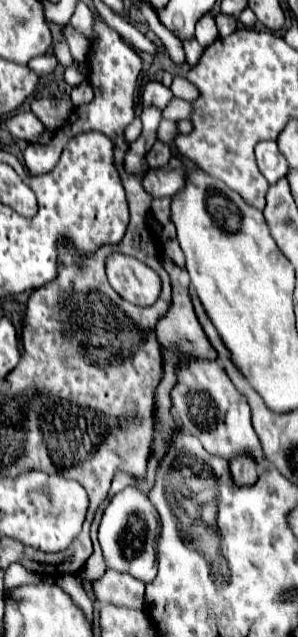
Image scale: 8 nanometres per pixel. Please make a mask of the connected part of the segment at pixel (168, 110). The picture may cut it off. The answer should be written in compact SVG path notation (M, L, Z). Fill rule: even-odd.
M173 97L173 99L169 101L169 105L165 107L165 111L163 111L163 117L169 119L169 121L189 119L189 115L191 115L191 103L179 99L179 97Z

